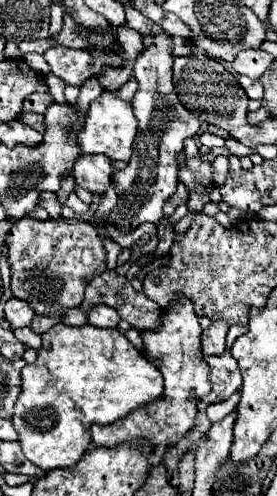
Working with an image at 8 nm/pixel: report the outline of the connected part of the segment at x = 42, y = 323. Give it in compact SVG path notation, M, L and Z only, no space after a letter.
M35 316L31 322L31 330L37 334L47 332L51 326L55 326L57 322L61 322L61 318L49 318L49 316Z

